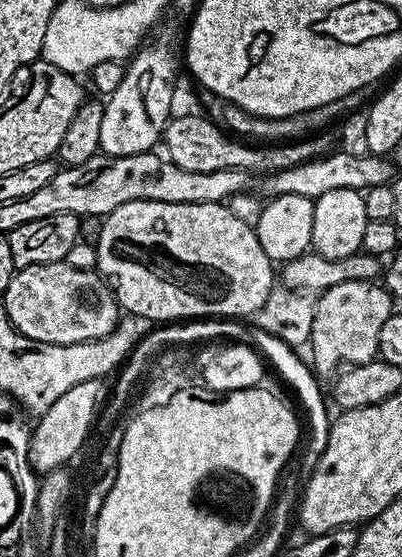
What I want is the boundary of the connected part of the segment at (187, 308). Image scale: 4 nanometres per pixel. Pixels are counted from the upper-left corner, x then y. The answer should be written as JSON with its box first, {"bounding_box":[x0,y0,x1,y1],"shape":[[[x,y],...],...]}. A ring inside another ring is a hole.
{"bounding_box":[97,201,277,321],"shape":[[[129,201],[102,220],[97,249],[97,268],[106,279],[120,308],[144,321],[188,321],[196,317],[254,316],[277,283],[272,259],[261,249],[250,222],[238,219],[223,203],[166,203]]]}

